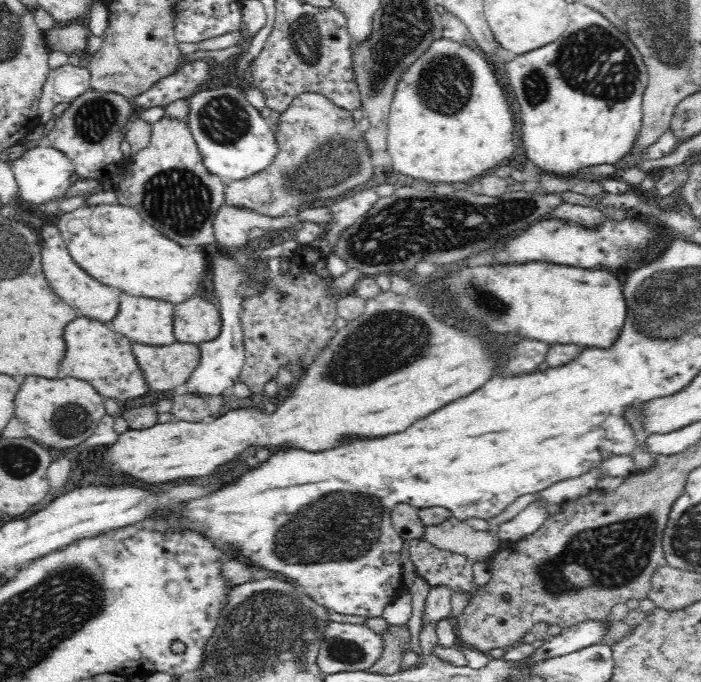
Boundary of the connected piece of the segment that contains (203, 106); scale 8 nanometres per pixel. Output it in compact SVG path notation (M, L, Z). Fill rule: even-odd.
M238 86L209 88L187 98L190 133L206 168L226 182L245 180L266 170L279 154L274 126L260 110L252 107Z

